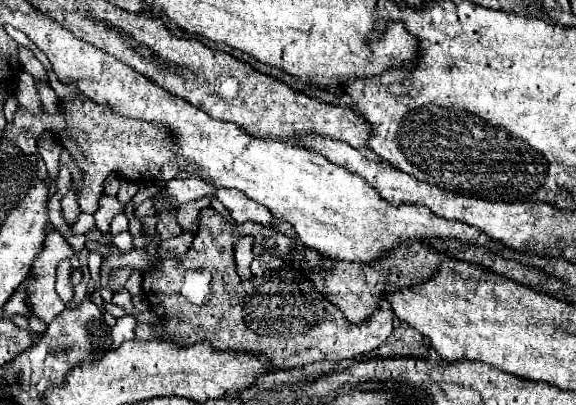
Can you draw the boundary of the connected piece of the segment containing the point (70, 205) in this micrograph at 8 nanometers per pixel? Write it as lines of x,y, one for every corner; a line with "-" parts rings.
72,190
62,196
60,206
62,206
62,216
64,216
66,224
74,224
78,214
80,214
80,208
78,208
78,202
76,202
76,194

